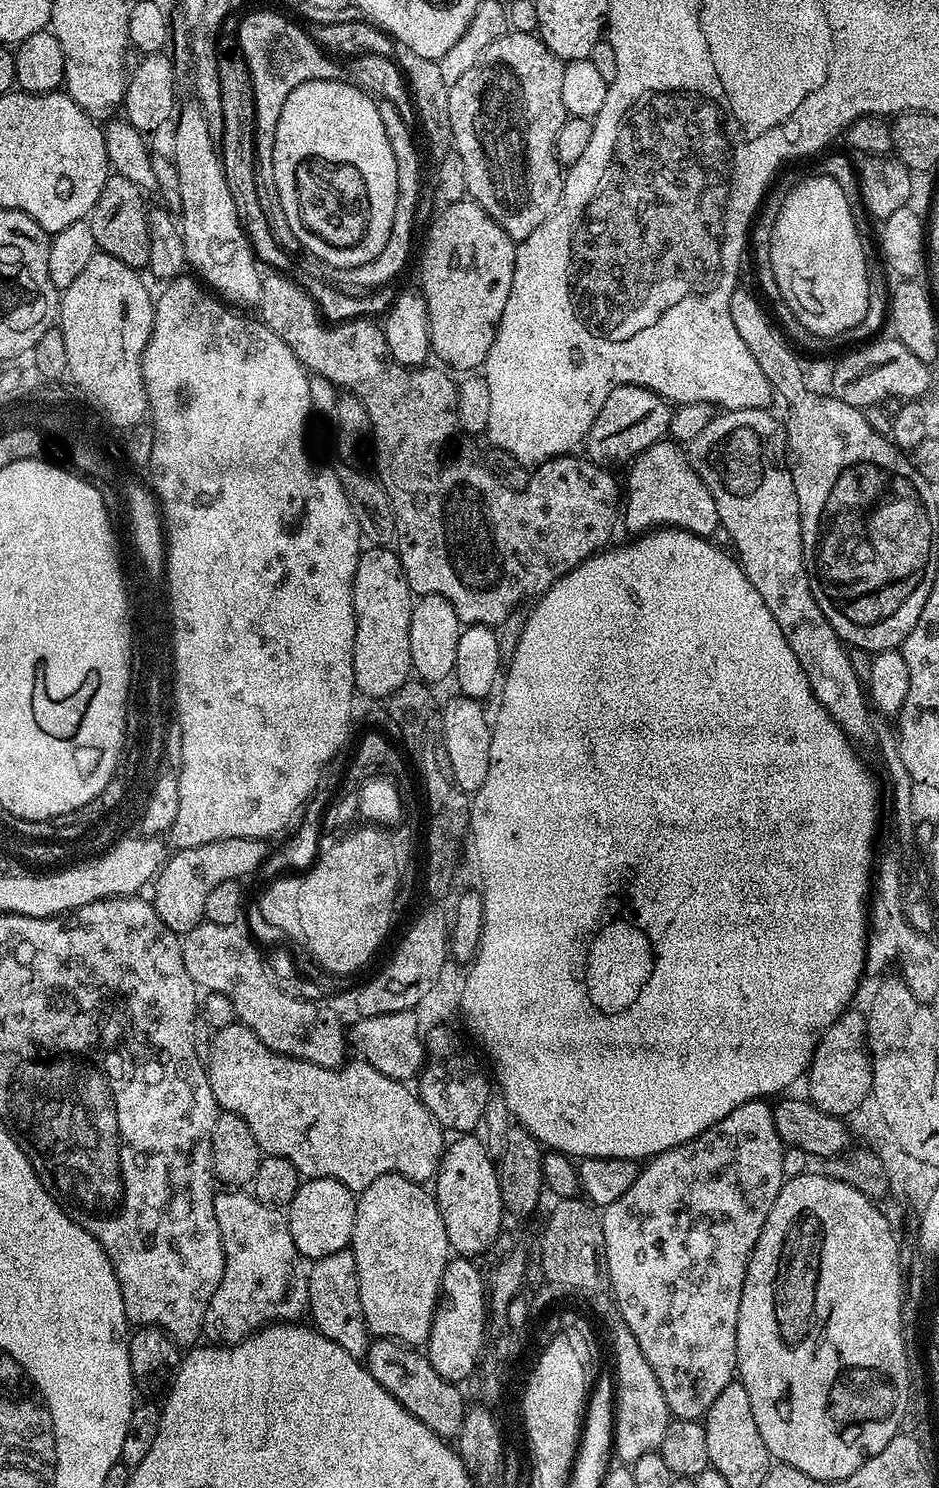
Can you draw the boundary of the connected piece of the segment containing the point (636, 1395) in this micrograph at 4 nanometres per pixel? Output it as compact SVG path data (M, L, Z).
M626 1322L620 1324L620 1344L616 1344L610 1352L620 1352L620 1395L614 1398L612 1446L615 1459L621 1465L631 1466L638 1458L642 1458L642 1454L650 1454L662 1446L662 1438L666 1438L670 1413L666 1406L666 1394L662 1394L662 1386L658 1386L658 1377L654 1375L650 1362L646 1362L646 1354L642 1354L642 1346L638 1346Z

